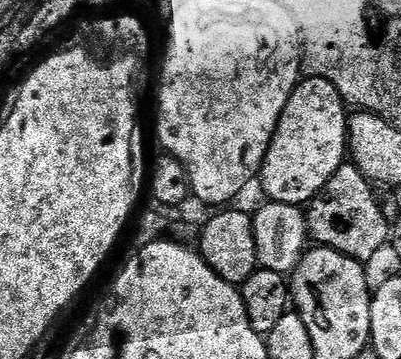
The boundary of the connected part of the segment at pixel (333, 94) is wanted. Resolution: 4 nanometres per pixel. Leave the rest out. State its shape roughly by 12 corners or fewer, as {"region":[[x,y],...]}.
{"region":[[299,80],[262,164],[267,198],[309,206],[347,160],[348,106]]}

